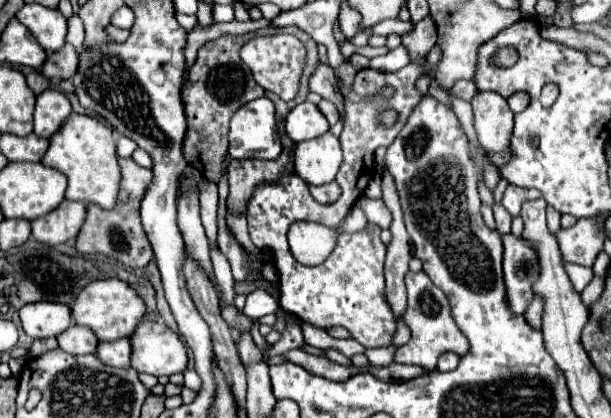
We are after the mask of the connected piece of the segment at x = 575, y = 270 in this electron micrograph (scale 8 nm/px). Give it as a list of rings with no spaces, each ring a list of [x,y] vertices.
[[[563,260],[563,268],[569,274],[569,280],[571,280],[575,292],[581,292],[593,278],[591,268],[583,268],[581,264],[565,264],[565,260]]]

